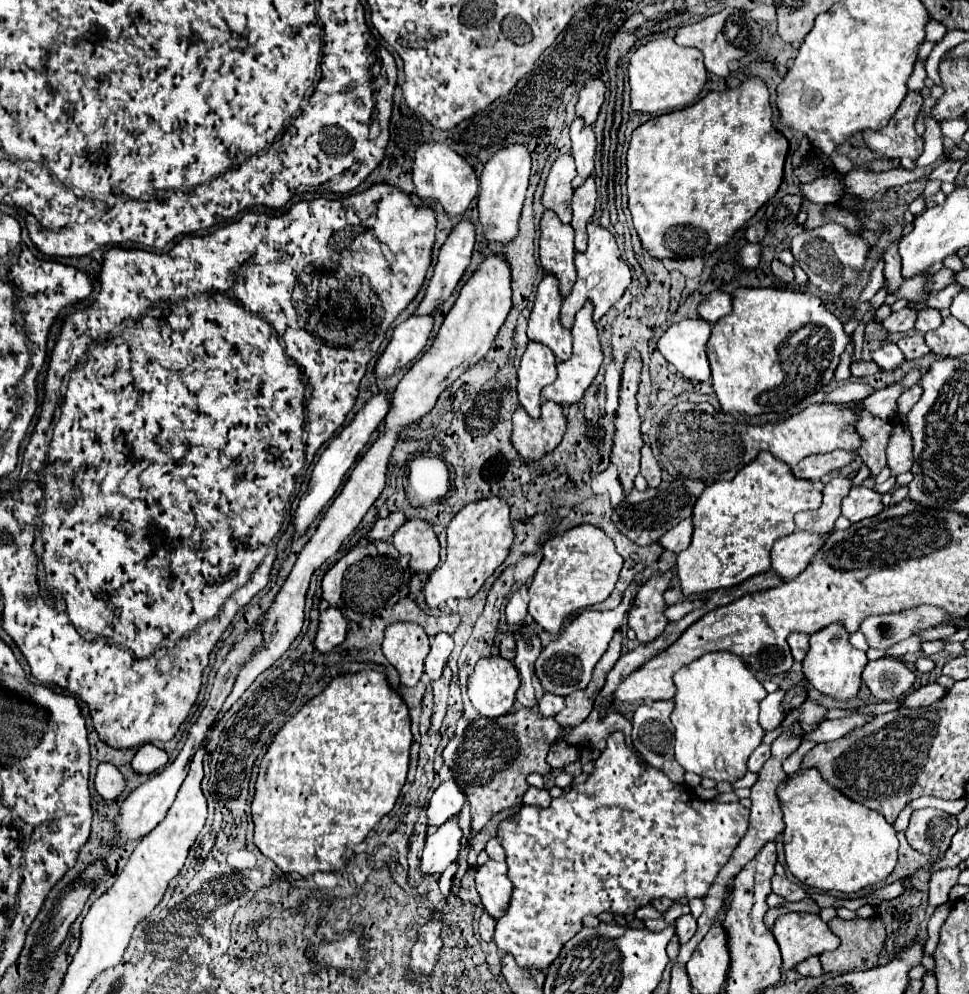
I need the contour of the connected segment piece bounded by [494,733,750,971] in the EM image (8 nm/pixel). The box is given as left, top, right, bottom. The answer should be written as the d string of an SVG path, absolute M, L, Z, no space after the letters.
M614 733L608 737L608 745L602 751L602 755L594 761L594 769L588 775L588 781L582 785L572 787L568 793L560 795L558 799L552 799L552 805L546 809L540 807L522 807L518 813L510 815L506 821L502 821L498 825L498 841L502 843L504 851L506 851L506 865L508 865L508 877L514 883L514 893L512 893L512 901L510 907L506 911L506 915L502 919L498 919L496 923L496 933L494 933L494 941L498 945L500 951L514 955L516 963L524 969L528 967L538 967L540 971L546 971L548 965L556 959L556 955L560 953L560 947L572 939L576 935L576 931L582 929L582 917L584 915L600 915L604 911L610 911L614 915L626 915L628 909L630 913L634 913L638 907L648 905L652 899L658 897L666 897L672 901L680 901L680 899L694 899L694 897L706 897L708 889L712 887L716 875L720 873L720 869L728 863L732 851L736 849L736 845L740 843L742 835L748 829L748 815L750 809L742 807L740 803L716 803L716 801L702 801L698 799L694 793L690 793L684 785L680 783L672 783L668 779L668 775L664 775L660 769L654 769L650 765L640 765L636 753L632 749L628 749L628 745L624 743L624 735L622 733Z

